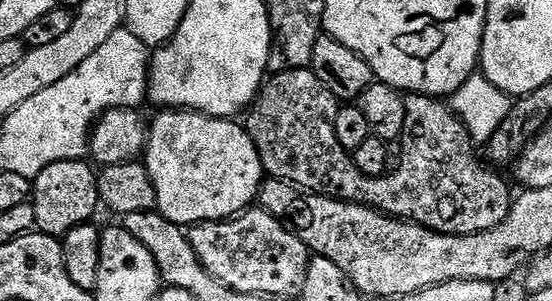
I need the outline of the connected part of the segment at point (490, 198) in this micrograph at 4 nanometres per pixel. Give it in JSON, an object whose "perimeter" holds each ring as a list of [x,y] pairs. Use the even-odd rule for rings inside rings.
{"perimeter":[[[311,68],[273,74],[258,90],[244,120],[246,134],[260,155],[263,170],[270,177],[279,177],[308,193],[354,201],[437,233],[483,233],[508,219],[512,204],[509,183],[498,174],[501,172],[497,168],[483,160],[470,132],[445,100],[406,97],[404,131],[400,138],[402,162],[398,170],[396,165],[393,171],[380,177],[364,175],[354,165],[351,150],[340,147],[333,122],[339,104]]]}

